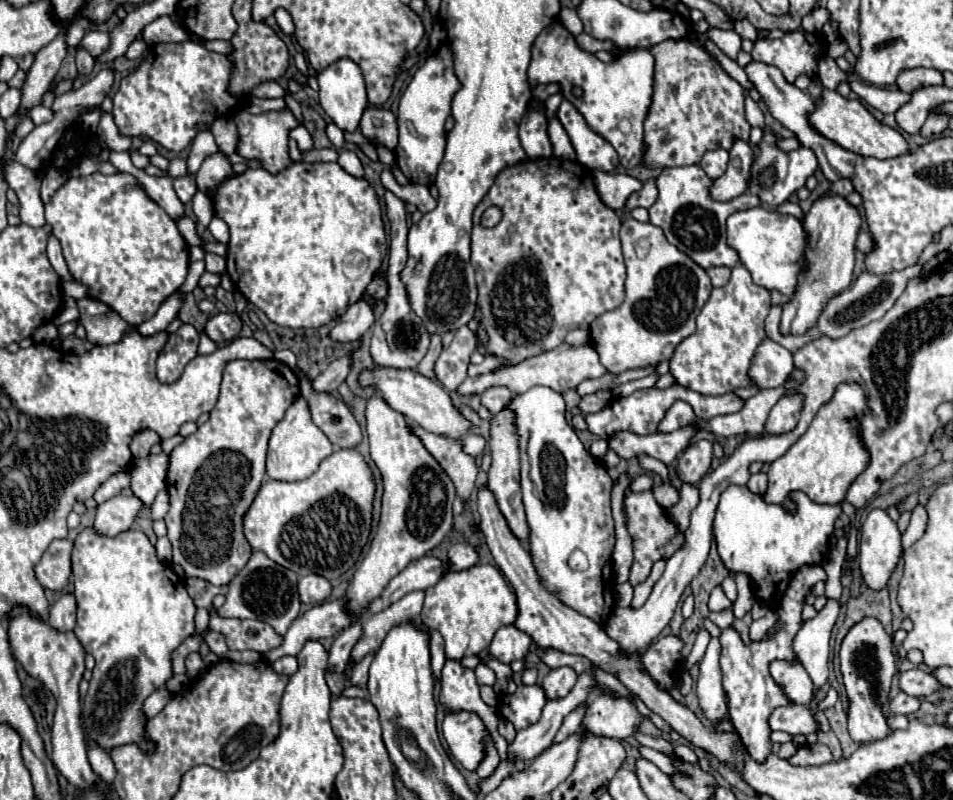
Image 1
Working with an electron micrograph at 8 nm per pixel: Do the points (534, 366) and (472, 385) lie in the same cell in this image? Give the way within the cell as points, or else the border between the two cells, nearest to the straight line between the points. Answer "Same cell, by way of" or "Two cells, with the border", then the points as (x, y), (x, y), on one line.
Same cell, by way of (504, 374)

